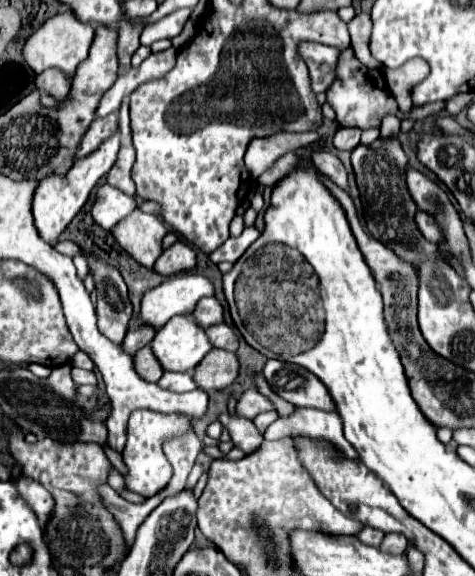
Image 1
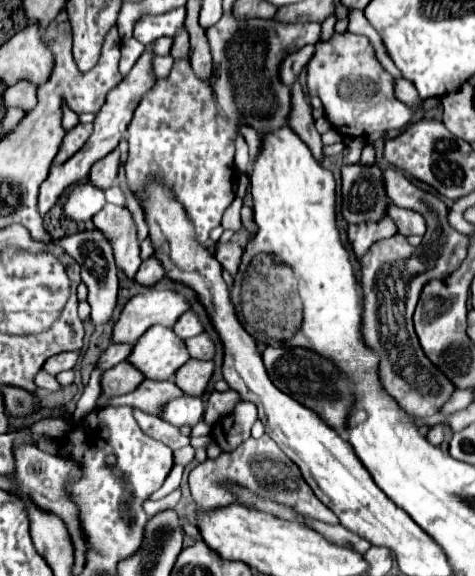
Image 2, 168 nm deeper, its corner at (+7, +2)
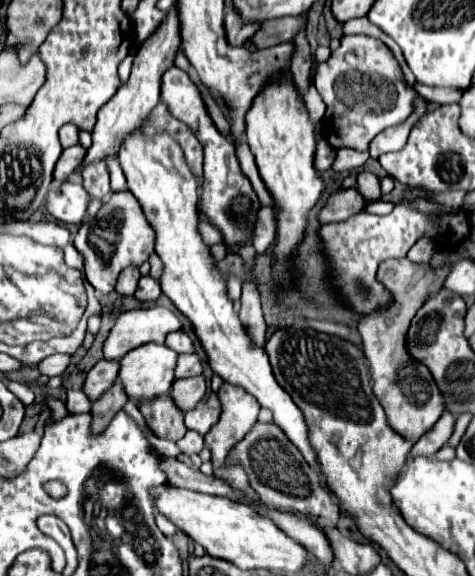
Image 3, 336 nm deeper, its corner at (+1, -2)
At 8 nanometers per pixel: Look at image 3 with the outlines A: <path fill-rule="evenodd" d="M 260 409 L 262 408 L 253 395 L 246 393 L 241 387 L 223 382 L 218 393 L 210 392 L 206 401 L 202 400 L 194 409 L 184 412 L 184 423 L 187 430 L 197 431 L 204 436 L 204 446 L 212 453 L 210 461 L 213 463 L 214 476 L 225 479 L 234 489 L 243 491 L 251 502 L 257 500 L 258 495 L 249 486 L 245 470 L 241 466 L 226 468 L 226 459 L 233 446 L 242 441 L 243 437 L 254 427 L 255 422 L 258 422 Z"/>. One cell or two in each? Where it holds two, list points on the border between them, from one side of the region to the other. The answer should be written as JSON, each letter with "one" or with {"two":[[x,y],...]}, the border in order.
{"A":{"two":[[216,394],[221,412],[218,419],[204,436]]}}

